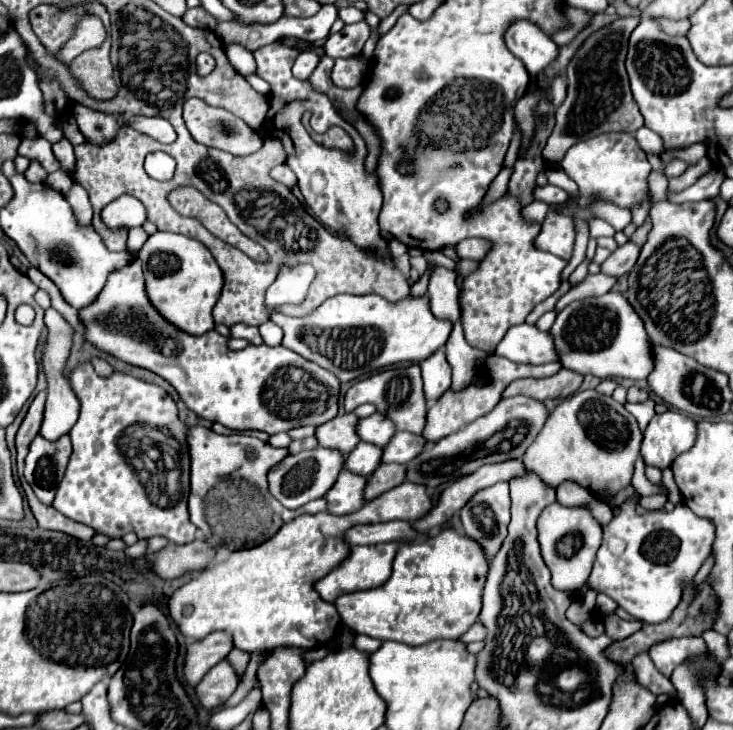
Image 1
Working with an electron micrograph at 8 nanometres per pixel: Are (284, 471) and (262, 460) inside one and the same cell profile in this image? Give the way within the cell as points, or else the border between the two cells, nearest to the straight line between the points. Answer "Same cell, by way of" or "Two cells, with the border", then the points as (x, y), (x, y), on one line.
Two cells, with the border (289, 454), (283, 461), (274, 465), (268, 473), (270, 493), (284, 507), (293, 510), (307, 505), (310, 501), (314, 501), (314, 499), (326, 496)

